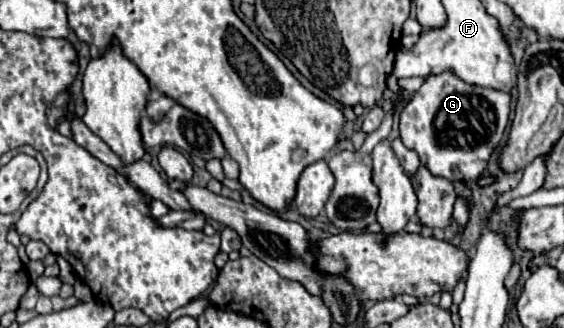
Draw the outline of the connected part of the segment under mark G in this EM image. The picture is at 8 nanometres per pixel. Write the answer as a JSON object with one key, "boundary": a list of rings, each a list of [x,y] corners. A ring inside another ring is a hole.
{"boundary":[[[442,73],[426,77],[426,83],[420,87],[420,91],[416,91],[414,97],[404,105],[400,113],[400,137],[408,149],[414,149],[420,155],[420,161],[434,175],[446,177],[450,181],[466,181],[476,179],[482,173],[482,167],[486,167],[492,149],[496,149],[504,137],[508,117],[510,117],[508,93],[470,85],[454,77],[452,73]]]}

